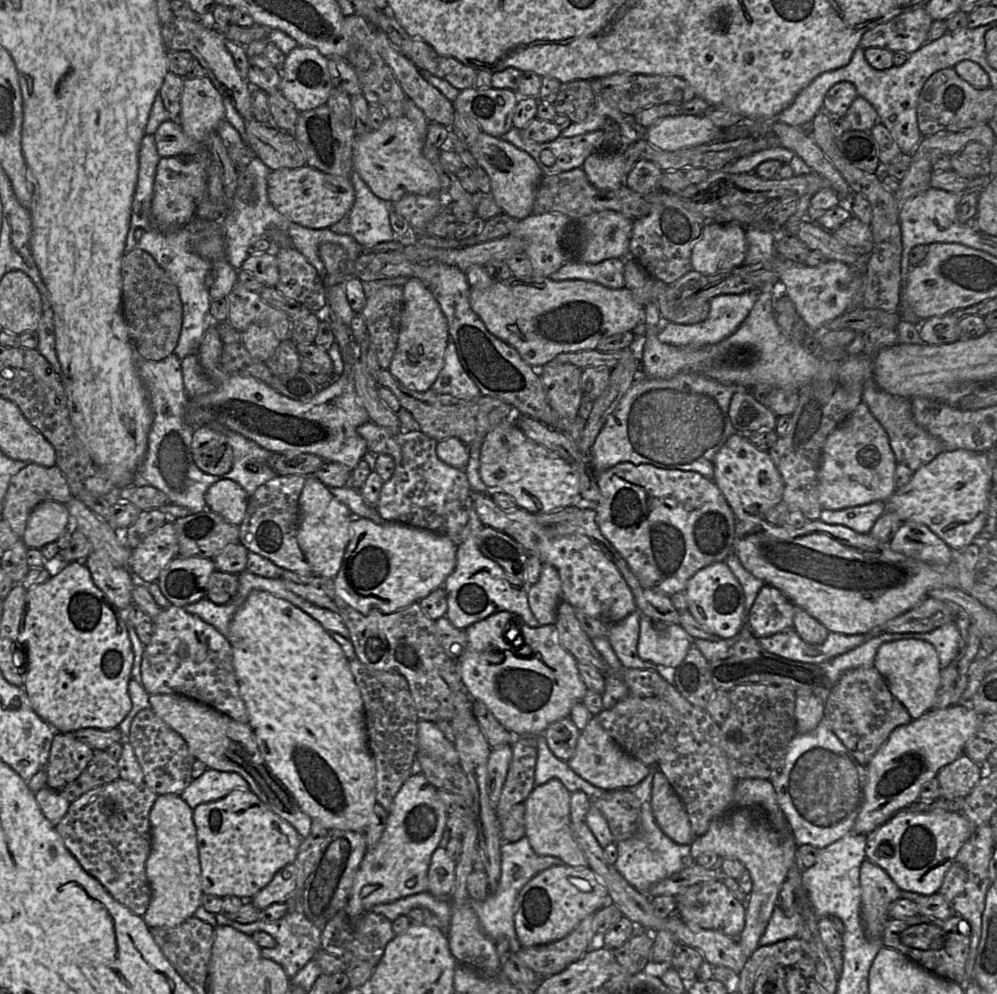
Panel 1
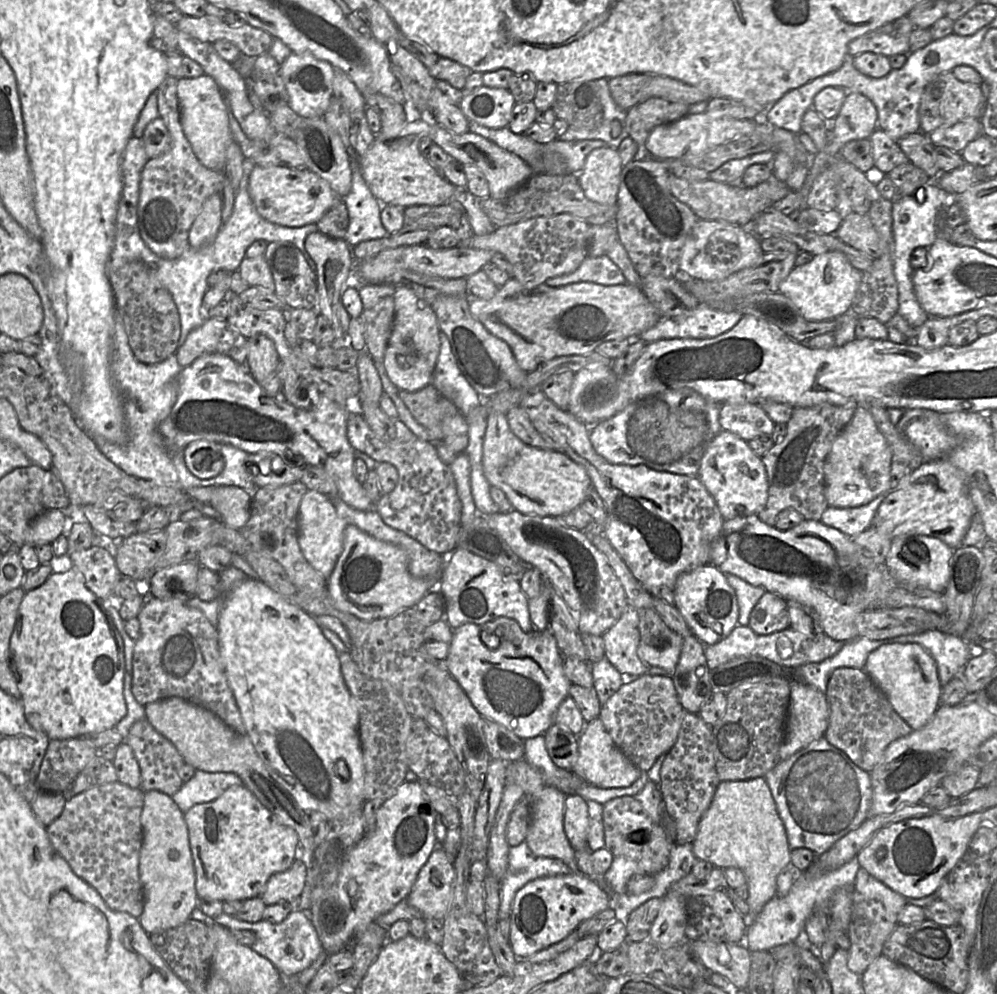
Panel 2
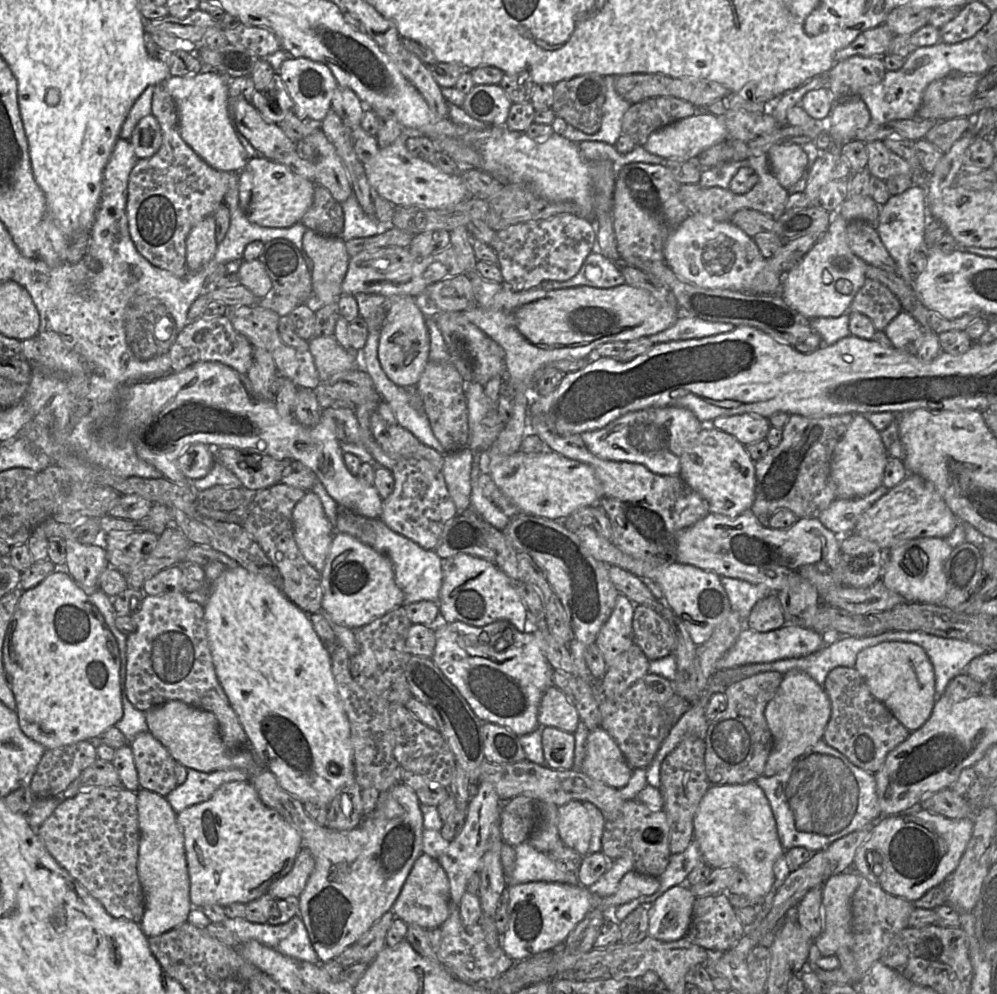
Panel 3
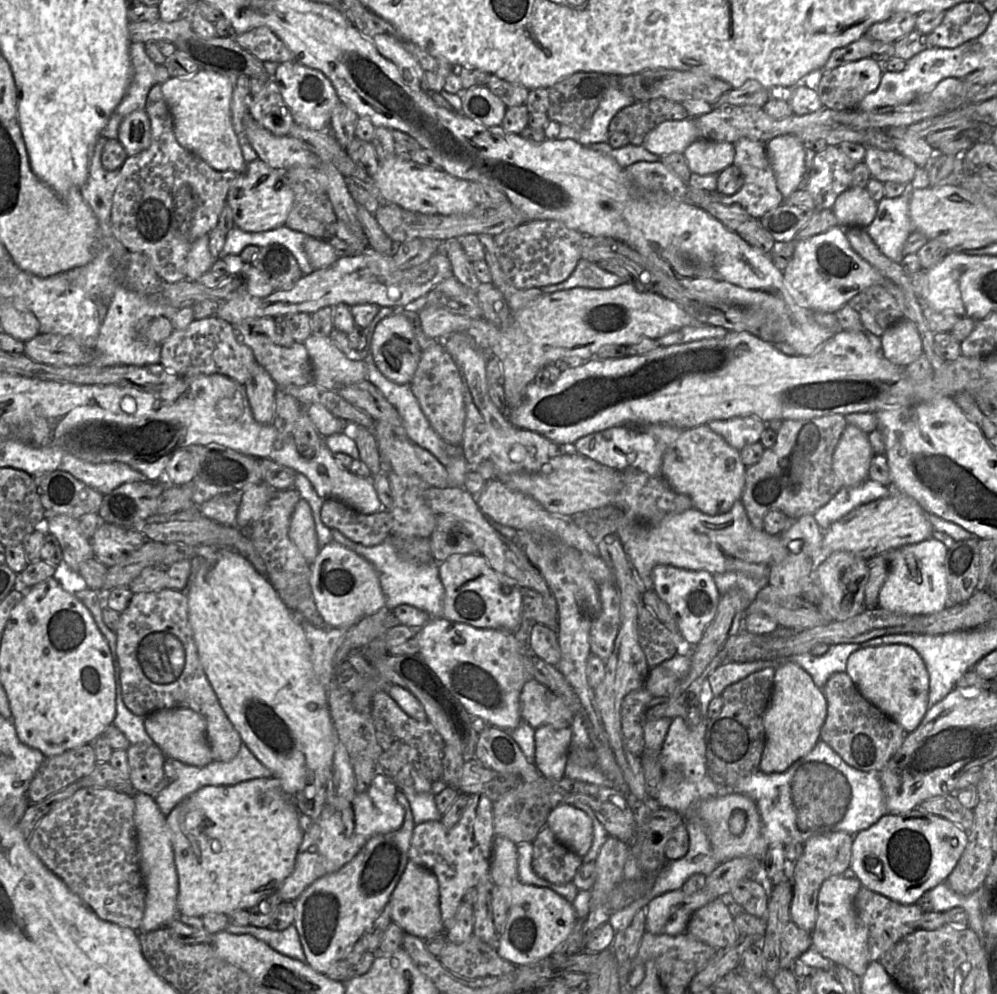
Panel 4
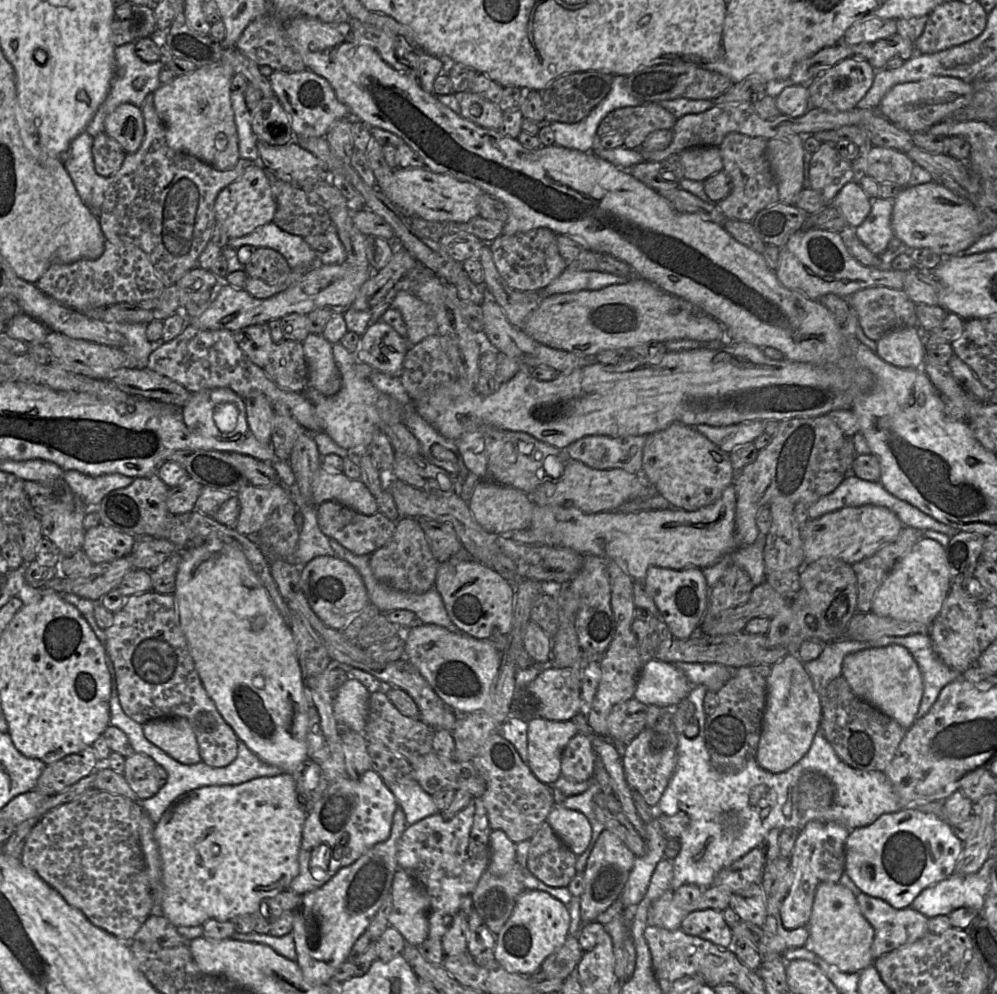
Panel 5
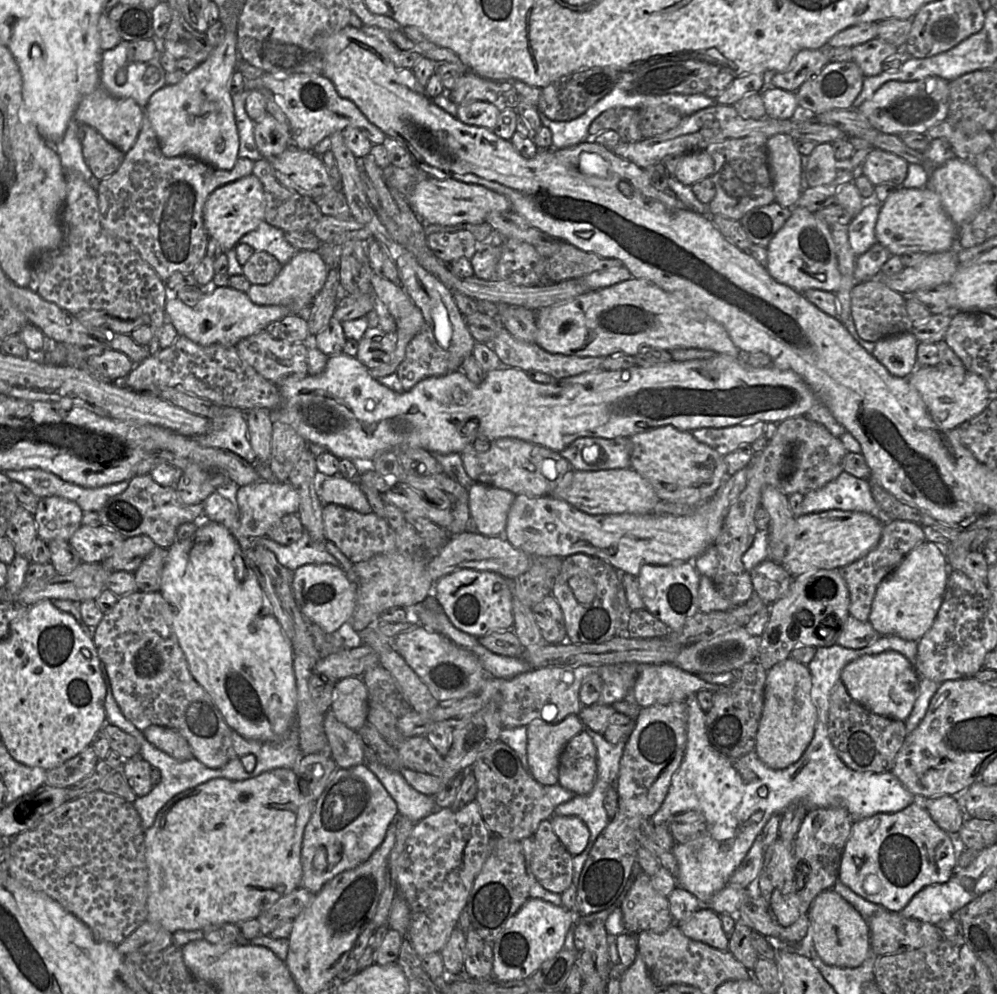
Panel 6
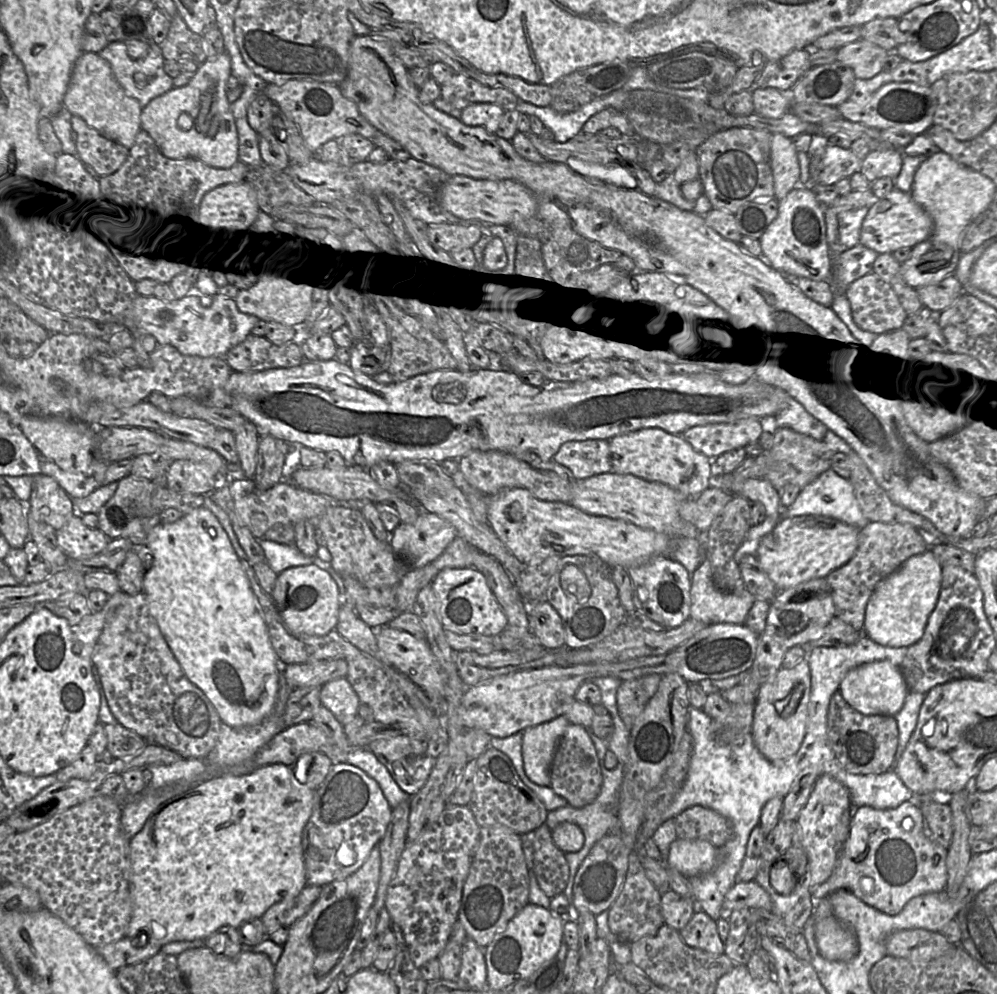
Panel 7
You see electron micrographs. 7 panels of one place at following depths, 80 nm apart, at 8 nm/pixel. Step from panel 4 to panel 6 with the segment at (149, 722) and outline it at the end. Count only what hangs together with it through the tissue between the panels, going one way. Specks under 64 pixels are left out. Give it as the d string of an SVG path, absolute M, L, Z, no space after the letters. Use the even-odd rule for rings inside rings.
M150 725L142 730L145 739L153 746L177 760L189 760L193 753L187 740L176 730Z

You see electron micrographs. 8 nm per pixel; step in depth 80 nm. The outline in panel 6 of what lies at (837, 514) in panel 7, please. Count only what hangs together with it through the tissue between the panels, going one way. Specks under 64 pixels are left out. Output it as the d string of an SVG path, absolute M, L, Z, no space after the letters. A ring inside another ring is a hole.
M845 471L825 486L803 496L802 515L827 510L863 512L882 522L893 520L877 505L868 480L854 477Z

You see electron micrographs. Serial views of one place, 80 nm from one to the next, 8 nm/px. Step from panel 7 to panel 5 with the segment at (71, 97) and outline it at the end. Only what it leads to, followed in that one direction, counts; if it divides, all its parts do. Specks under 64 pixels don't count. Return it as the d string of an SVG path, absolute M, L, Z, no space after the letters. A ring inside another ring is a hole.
M131 103L119 105L105 118L103 133L114 139L126 154L135 153L145 135L142 109Z

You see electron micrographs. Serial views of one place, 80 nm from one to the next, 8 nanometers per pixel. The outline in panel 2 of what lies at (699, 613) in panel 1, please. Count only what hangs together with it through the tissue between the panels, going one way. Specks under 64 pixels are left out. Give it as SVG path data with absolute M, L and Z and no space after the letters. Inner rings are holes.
M706 564L681 574L672 592L675 607L685 619L692 634L704 645L712 645L726 638L738 625L739 607L736 593L727 582L726 574L713 564Z

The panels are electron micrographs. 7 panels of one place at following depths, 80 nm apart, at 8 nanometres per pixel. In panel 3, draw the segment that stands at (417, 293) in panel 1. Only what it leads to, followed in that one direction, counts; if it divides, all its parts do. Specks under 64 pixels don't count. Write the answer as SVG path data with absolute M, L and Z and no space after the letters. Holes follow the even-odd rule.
M399 296L388 301L387 315L380 329L378 359L387 377L400 387L415 388L429 361L428 319L414 297Z

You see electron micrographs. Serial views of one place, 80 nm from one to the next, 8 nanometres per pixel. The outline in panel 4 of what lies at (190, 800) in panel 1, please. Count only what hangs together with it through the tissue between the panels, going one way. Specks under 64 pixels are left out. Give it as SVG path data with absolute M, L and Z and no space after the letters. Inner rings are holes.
M244 743L240 746L237 755L230 761L223 762L214 760L205 766L188 765L177 759L167 758L168 763L170 763L175 770L176 778L154 797L159 809L165 816L167 816L182 799L204 786L234 785L254 778L274 776L273 772L263 765Z

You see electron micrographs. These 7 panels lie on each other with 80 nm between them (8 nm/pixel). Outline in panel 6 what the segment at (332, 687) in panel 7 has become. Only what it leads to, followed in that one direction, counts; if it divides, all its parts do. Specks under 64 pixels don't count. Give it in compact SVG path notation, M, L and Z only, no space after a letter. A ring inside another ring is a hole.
M348 677L335 685L330 711L348 728L358 731L367 722L369 696L360 677Z

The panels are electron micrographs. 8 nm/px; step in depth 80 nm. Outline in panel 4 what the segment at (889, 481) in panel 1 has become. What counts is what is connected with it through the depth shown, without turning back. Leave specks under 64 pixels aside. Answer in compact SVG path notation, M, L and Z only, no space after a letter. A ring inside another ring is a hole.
M847 423L832 457L832 468L841 486L856 486L869 479L874 455L868 434Z

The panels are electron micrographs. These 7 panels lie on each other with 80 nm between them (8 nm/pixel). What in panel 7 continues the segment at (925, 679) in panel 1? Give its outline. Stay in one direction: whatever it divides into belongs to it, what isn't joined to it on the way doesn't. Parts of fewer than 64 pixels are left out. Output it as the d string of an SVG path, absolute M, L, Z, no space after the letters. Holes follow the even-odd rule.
M887 660L874 661L851 669L842 679L839 691L844 700L862 714L890 716L895 716L901 710L909 692L899 666Z

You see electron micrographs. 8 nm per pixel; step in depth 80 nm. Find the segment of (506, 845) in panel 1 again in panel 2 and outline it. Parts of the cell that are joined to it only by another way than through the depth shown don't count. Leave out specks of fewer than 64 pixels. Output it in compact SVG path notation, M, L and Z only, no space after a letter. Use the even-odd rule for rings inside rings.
M526 841L521 842L517 846L509 847L507 870L504 877L500 881L500 905L498 910L498 919L510 918L513 901L517 891L520 890L522 887L524 887L528 882L542 877L564 875L564 874L569 874L571 872L578 872L578 871L572 871L566 864L564 864L559 859L555 859L551 857L539 857L534 855L530 850L530 848L528 847Z

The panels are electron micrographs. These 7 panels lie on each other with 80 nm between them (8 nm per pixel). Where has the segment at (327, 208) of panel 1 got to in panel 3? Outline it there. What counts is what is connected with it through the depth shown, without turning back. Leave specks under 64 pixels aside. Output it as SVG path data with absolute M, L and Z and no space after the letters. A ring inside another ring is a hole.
M263 156L248 160L245 168L238 173L239 207L247 219L259 226L271 228L288 228L299 223L312 204L316 184L301 175L295 174L288 167Z

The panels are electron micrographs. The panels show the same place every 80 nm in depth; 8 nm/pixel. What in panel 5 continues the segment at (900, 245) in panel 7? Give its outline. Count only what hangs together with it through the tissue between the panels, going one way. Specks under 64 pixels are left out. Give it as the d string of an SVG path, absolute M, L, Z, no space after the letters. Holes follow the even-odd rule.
M934 181L902 188L893 199L891 226L894 237L911 250L929 248L943 257L961 254L981 237L979 219L970 201Z

